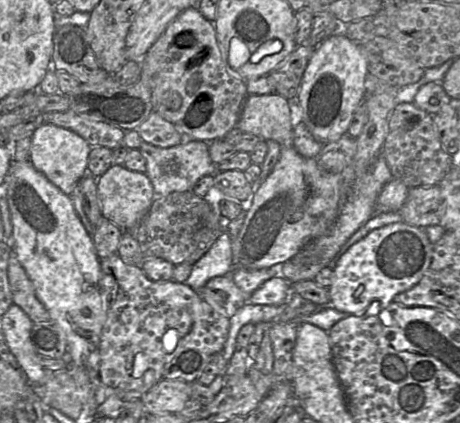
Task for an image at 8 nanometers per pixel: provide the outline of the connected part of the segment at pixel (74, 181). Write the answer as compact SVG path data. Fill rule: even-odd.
M43 123L32 134L30 163L66 195L72 194L88 173L92 147L77 133L50 123Z

